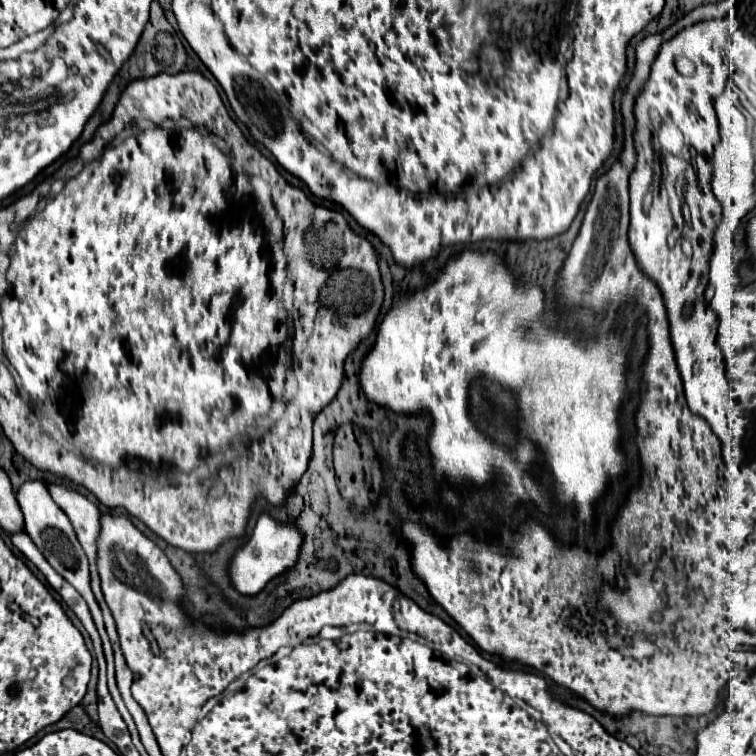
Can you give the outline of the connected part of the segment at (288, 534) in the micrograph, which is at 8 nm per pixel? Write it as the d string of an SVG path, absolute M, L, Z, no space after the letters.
M262 514L254 526L254 532L250 536L250 540L246 542L246 546L242 550L238 550L230 562L232 566L232 580L236 584L236 588L242 594L258 594L266 582L270 582L274 576L282 574L284 570L288 570L290 566L296 564L296 556L298 556L298 548L302 544L302 534L300 534L296 526L292 524L280 524L276 520L272 520L268 514Z

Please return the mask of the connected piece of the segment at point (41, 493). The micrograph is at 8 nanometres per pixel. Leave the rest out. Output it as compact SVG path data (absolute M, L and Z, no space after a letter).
M36 480L36 482L26 482L20 490L18 490L18 494L16 494L16 500L18 500L18 504L20 504L20 508L22 508L22 512L24 512L24 520L26 520L26 534L32 538L32 542L40 548L40 552L44 554L44 558L52 564L52 568L60 574L60 576L64 576L82 596L84 596L84 600L88 602L88 606L90 606L90 612L92 612L92 618L94 618L94 622L96 622L96 628L98 628L98 632L100 632L100 636L102 636L102 644L104 644L104 654L106 654L106 662L108 662L108 688L110 688L110 694L112 694L112 698L114 698L114 702L116 702L116 706L118 706L118 710L120 710L120 714L122 714L122 718L124 718L124 722L126 722L126 726L128 726L128 730L130 730L130 734L132 734L132 740L134 740L134 746L136 746L136 728L134 728L134 722L132 722L132 716L130 716L130 712L126 710L126 706L124 706L124 702L122 702L122 698L120 698L120 692L118 692L118 688L116 688L116 678L114 678L114 652L112 652L112 644L110 644L110 638L108 638L108 634L106 634L106 628L104 628L104 622L102 622L102 610L100 610L100 606L98 606L98 602L96 602L96 598L94 598L94 592L92 592L92 588L90 588L90 570L88 570L88 558L86 558L86 554L84 554L84 550L82 550L82 546L80 546L80 542L78 542L78 538L76 538L76 532L74 532L74 528L72 528L72 522L68 520L68 516L64 514L64 510L60 510L60 506L52 500L52 496L48 494L48 488L46 488L46 484L44 482L40 482L40 480Z

